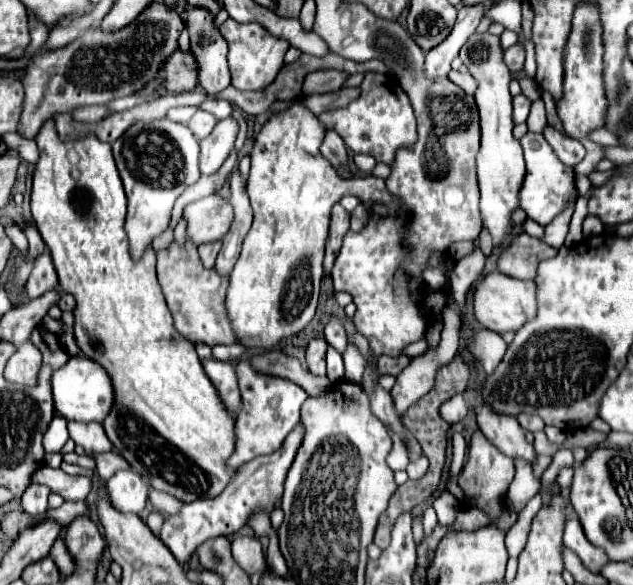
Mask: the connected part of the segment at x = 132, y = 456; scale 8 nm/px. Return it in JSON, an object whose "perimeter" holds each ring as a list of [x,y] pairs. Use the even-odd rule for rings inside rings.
{"perimeter":[[[45,121],[43,127],[39,129],[37,133],[37,145],[39,145],[39,153],[41,153],[41,159],[37,163],[37,169],[35,169],[35,175],[33,175],[33,193],[31,193],[31,213],[33,213],[33,219],[35,219],[35,225],[45,241],[45,245],[49,247],[51,255],[53,255],[53,263],[57,267],[57,273],[59,273],[59,285],[73,293],[75,301],[77,301],[77,307],[75,307],[75,323],[83,325],[83,329],[87,331],[87,335],[75,335],[77,339],[77,345],[79,349],[83,351],[85,357],[89,357],[91,361],[99,363],[101,367],[105,367],[109,373],[115,373],[115,379],[111,379],[113,383],[113,391],[115,391],[115,401],[113,401],[113,407],[109,411],[109,415],[105,417],[103,421],[103,427],[105,427],[105,433],[109,437],[109,441],[113,443],[113,451],[117,451],[121,457],[125,457],[125,461],[149,483],[149,487],[157,489],[157,491],[163,491],[163,493],[169,493],[171,497],[175,497],[177,501],[181,503],[191,503],[191,501],[197,501],[197,499],[213,499],[217,497],[231,481],[235,469],[231,469],[227,465],[227,459],[233,455],[235,451],[235,413],[231,413],[225,403],[221,401],[215,385],[211,383],[211,379],[207,377],[207,373],[203,371],[203,365],[195,353],[195,347],[187,341],[187,339],[181,339],[181,335],[177,335],[175,327],[173,327],[173,319],[171,319],[171,313],[169,313],[169,307],[165,303],[165,297],[163,297],[163,291],[157,283],[157,273],[155,273],[155,251],[153,247],[149,245],[143,253],[141,259],[133,259],[131,253],[129,253],[129,239],[127,239],[127,233],[125,233],[125,213],[127,213],[127,197],[125,197],[125,191],[123,191],[123,183],[119,179],[119,173],[117,173],[117,167],[115,167],[115,161],[113,161],[113,153],[111,153],[111,145],[109,143],[101,143],[97,137],[85,137],[85,139],[79,139],[79,141],[73,141],[73,143],[63,143],[59,137],[57,137],[57,131],[55,131],[55,125],[53,121]]]}

